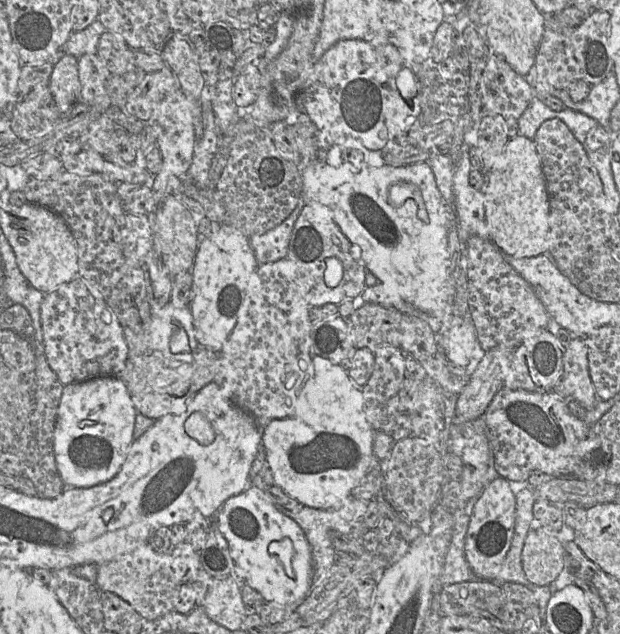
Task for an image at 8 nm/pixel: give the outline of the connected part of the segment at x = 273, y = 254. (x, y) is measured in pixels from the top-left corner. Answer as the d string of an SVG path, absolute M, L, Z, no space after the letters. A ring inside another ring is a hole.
M302 180L302 196L300 197L299 202L296 208L292 211L292 213L281 224L276 226L275 228L263 234L254 235L249 238L250 245L253 249L254 255L259 264L275 262L287 256L289 241L294 224L304 206L305 206L305 200L303 198L303 180Z

